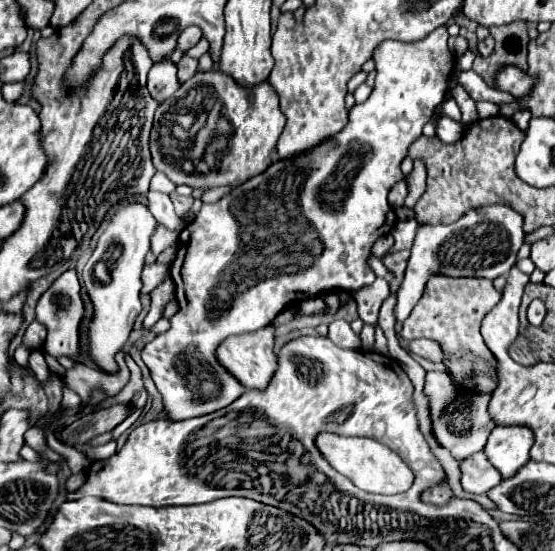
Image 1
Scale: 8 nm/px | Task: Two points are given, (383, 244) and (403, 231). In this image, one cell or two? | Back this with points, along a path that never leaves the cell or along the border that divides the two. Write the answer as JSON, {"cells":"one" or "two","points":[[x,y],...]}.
{"cells":"two","points":[[382,258],[382,256],[388,250],[390,250],[390,248],[392,248],[392,246],[395,244],[395,239],[391,233]]}

